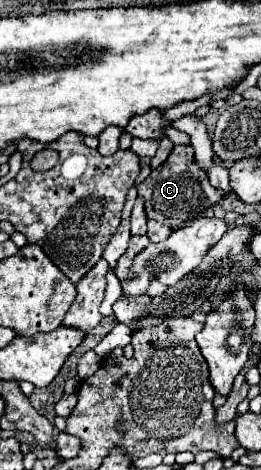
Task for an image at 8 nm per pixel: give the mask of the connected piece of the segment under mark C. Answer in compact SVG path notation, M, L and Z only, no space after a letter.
M177 144L171 150L167 162L151 170L151 174L137 186L137 190L139 190L139 196L145 200L147 218L153 218L159 224L165 224L171 228L185 226L187 220L197 218L205 208L211 208L225 198L225 192L209 184L209 176L199 168L193 148L189 144Z

